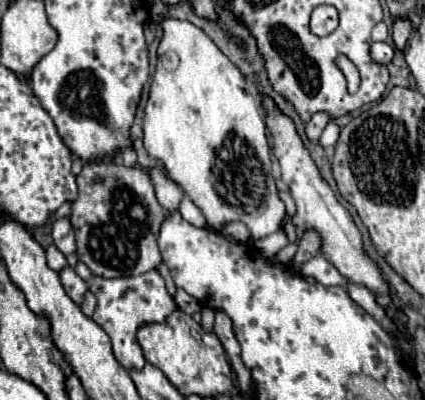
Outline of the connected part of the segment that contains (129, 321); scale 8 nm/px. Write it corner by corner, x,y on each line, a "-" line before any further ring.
149,270
139,276
125,276
125,278
95,278
89,290
97,298
97,308
93,312
93,320
107,332
107,336
113,342
115,358
121,362
125,370
141,370
147,360
141,352
141,346
137,342
137,330
141,324
151,322
163,322
175,308
175,300
167,294
165,282
159,276
157,270

